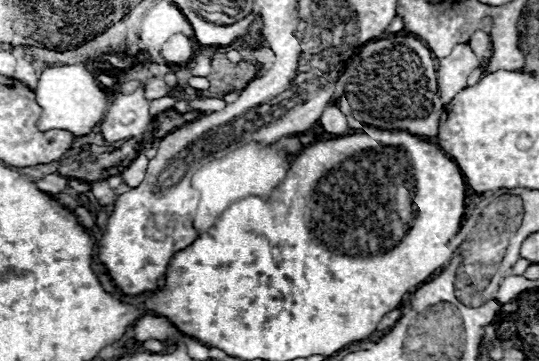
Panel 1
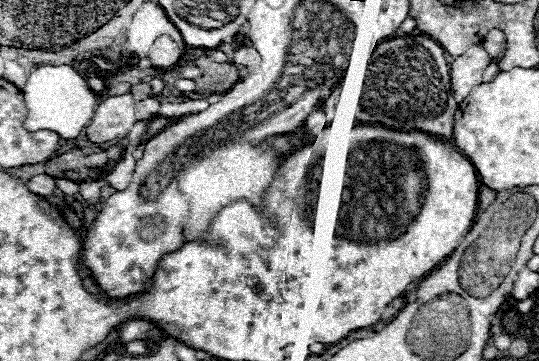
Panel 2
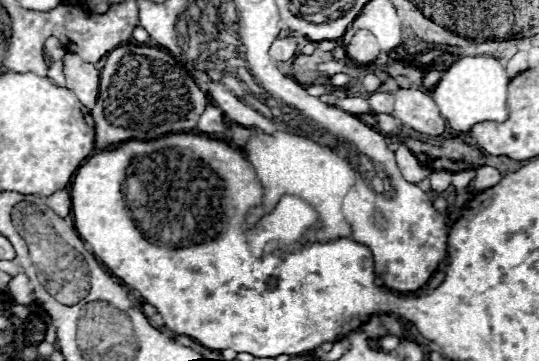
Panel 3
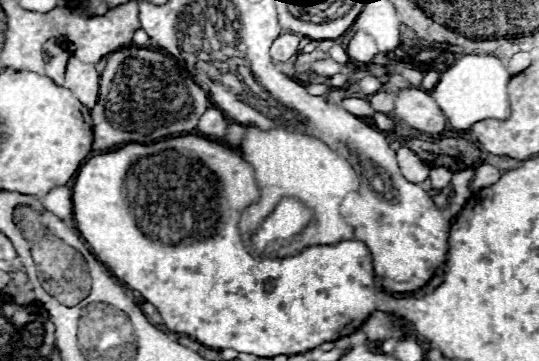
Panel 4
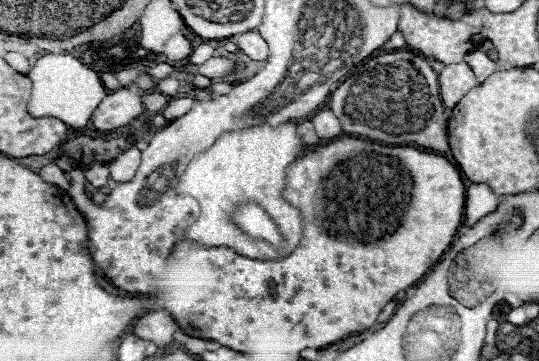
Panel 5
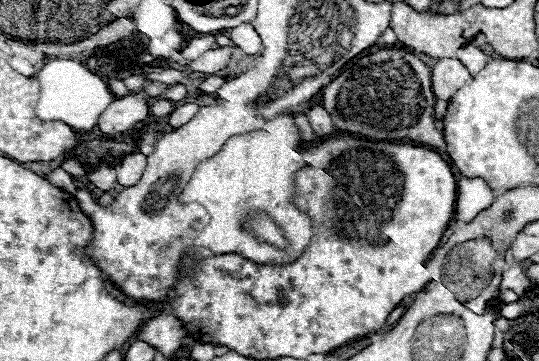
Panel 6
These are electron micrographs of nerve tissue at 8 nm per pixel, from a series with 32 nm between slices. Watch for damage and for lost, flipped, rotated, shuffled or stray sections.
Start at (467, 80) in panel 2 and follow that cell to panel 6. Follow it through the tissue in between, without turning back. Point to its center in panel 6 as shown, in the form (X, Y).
(449, 75)

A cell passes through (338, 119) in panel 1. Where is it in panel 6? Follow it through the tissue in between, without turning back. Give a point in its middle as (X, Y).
(321, 123)

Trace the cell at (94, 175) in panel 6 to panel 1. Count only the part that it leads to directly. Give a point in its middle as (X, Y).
(105, 195)

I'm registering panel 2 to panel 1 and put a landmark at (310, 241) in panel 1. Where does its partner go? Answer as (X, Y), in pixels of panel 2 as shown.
(301, 228)

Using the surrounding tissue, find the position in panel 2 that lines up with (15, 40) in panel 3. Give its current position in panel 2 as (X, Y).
(533, 34)

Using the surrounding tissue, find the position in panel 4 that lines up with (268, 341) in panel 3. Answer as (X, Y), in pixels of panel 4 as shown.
(268, 341)

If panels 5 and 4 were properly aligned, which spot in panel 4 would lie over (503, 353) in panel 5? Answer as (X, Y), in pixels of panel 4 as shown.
(35, 353)

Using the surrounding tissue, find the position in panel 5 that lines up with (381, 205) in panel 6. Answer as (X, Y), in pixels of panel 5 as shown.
(388, 211)

